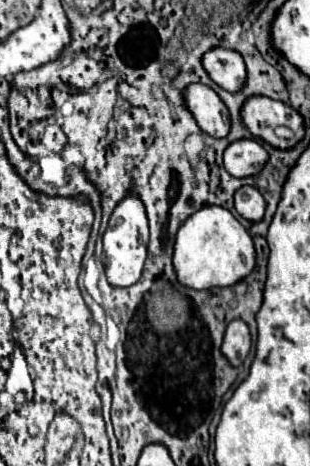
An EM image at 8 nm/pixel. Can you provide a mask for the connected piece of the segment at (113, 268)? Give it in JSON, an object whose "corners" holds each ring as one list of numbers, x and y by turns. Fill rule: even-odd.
{"corners":[[134,195,124,197,108,223,108,229,102,237,104,249,102,249,102,265,106,271,106,279,112,287,130,287,138,283,142,269,144,269,144,259,146,259,146,245,148,245,148,219,146,219,146,209,142,201]]}

